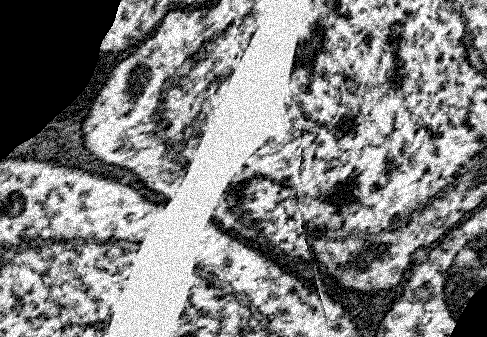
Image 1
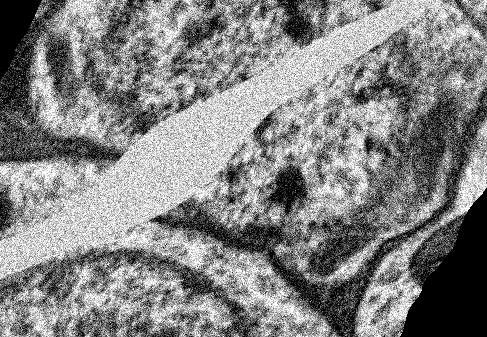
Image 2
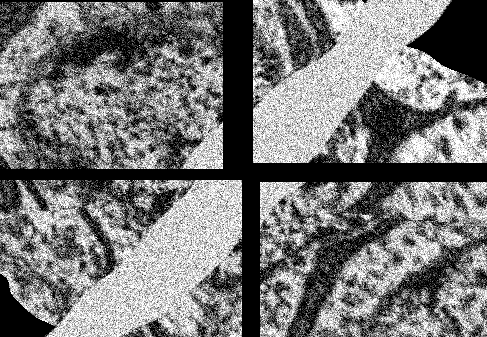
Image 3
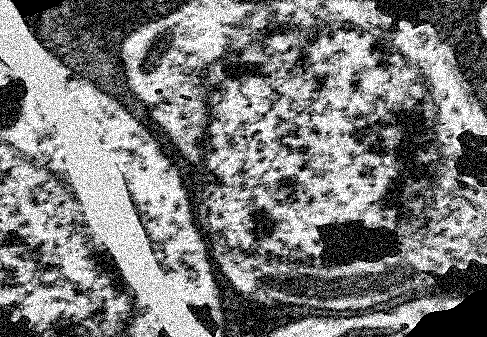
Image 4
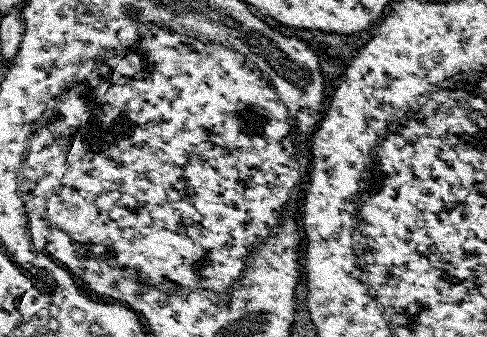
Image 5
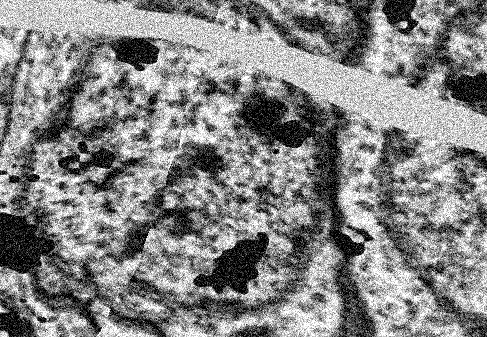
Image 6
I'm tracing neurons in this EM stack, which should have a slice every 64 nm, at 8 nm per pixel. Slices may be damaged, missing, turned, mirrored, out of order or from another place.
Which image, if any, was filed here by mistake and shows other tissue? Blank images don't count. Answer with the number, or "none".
none

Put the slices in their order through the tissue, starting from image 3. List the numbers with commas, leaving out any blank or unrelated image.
3, 4, 5, 2, 1, 6

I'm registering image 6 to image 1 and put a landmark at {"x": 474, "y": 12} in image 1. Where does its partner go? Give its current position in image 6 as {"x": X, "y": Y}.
{"x": 22, "y": 145}

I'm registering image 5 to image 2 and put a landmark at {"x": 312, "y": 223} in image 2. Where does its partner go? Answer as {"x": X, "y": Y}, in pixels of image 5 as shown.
{"x": 273, "y": 94}

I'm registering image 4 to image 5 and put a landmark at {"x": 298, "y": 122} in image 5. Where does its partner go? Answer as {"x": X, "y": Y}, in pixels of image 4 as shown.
{"x": 228, "y": 250}

